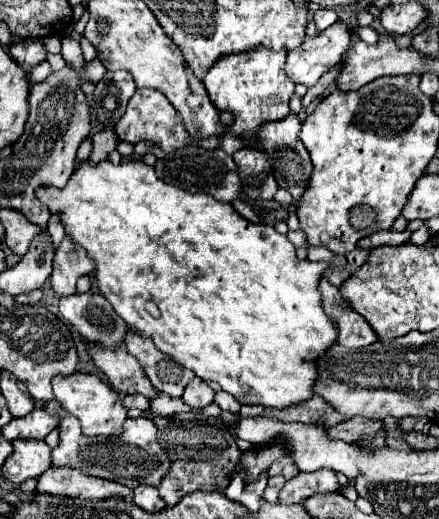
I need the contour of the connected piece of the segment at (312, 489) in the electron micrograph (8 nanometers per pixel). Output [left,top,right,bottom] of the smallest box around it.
[279,471,339,503]

